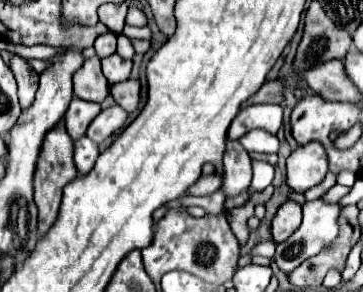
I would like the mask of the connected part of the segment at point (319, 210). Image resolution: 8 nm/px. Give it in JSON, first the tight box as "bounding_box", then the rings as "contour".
{"bounding_box":[273,200,339,272],"contour":[[[313,200],[303,204],[303,222],[285,242],[277,244],[277,252],[273,256],[275,264],[283,272],[295,270],[307,258],[319,254],[335,234],[339,234],[337,218],[339,204],[325,204],[323,200]]]}

